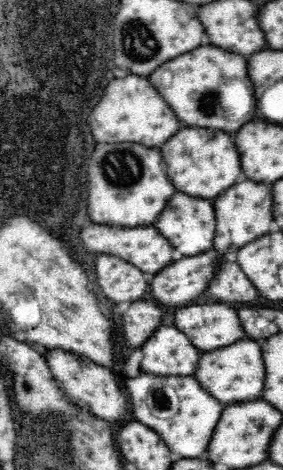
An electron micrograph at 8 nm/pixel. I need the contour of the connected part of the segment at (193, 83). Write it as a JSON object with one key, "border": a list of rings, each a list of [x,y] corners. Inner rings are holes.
{"border":[[[217,47],[193,49],[191,53],[185,53],[175,61],[167,61],[167,65],[161,65],[149,75],[151,85],[155,85],[155,90],[159,89],[157,92],[161,93],[167,105],[177,113],[175,116],[179,117],[184,127],[211,128],[221,131],[241,129],[241,126],[225,127],[226,121],[219,121],[219,115],[222,114],[213,113],[217,111],[217,105],[225,107],[221,101],[221,97],[225,97],[225,93],[221,91],[221,85],[225,85],[231,79],[241,79],[243,82],[250,83],[247,79],[247,59]]]}

